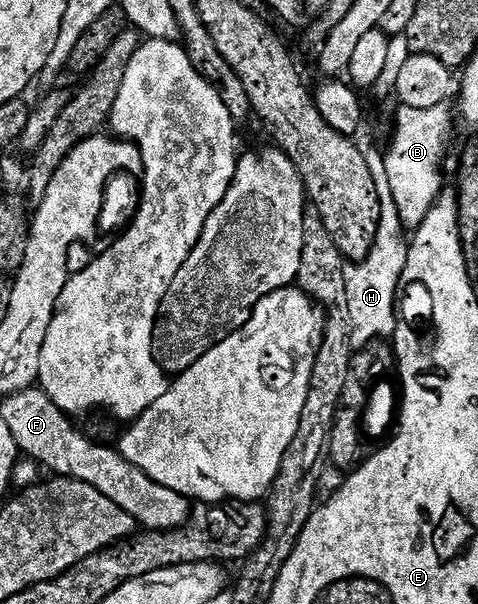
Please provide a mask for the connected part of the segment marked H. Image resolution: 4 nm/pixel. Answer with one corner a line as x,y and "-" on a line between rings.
360,128
354,136
359,152
371,166
371,176
374,177
375,191
379,197
379,233
373,243
365,262
345,260
343,265
344,283
346,283
347,309
351,321
351,345
353,350
371,346
374,342
383,340
382,337
392,336
398,329
398,308
396,296
399,294
402,272
406,267
409,256
408,235
399,217
396,203
392,199
392,189
385,175
382,151
375,147
374,139
368,135
367,128

